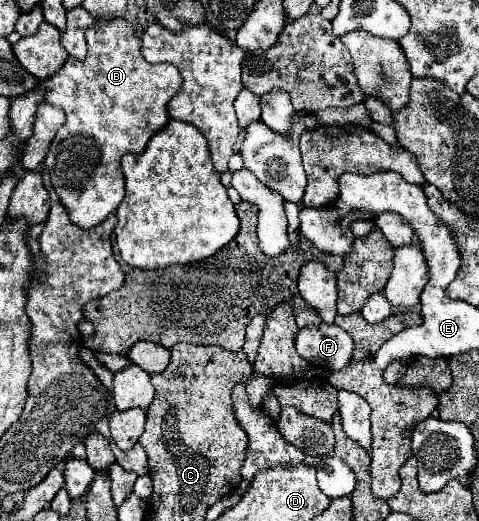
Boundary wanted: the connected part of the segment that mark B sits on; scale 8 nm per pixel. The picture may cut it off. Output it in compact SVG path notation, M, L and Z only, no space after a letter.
M123 18L109 22L97 22L85 30L87 40L87 58L67 58L61 70L51 76L47 82L41 82L45 88L45 100L53 106L59 106L67 114L67 122L59 128L51 150L45 158L45 166L51 174L51 182L67 206L71 222L83 228L91 228L115 212L121 200L125 198L125 180L121 172L123 154L141 154L149 138L159 132L167 122L167 104L183 88L183 76L173 64L149 64L141 54L141 40L135 38L135 28L131 28Z

